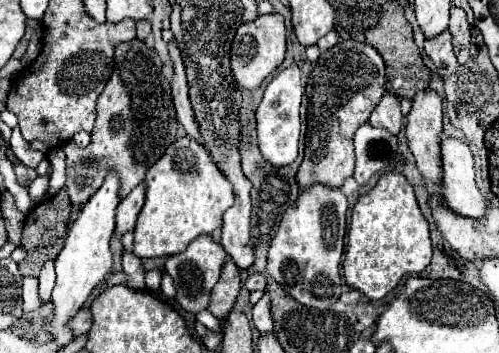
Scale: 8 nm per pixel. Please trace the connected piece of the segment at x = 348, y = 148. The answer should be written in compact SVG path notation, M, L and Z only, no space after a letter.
M341 40L331 50L323 52L307 82L307 134L305 158L297 170L299 188L323 184L341 188L343 180L353 174L353 134L369 120L369 114L385 94L385 62L381 54L365 42Z

